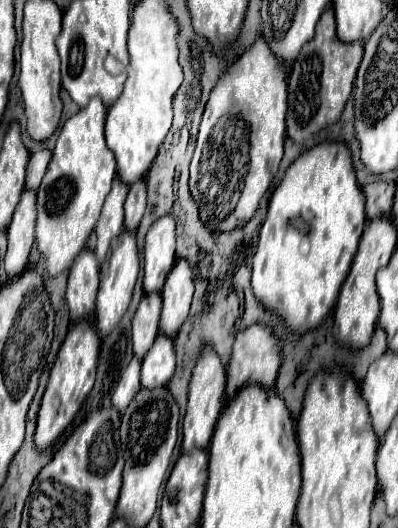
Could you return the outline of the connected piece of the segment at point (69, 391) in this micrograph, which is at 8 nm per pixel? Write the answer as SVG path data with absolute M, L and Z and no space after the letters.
M77 322L69 330L69 334L57 354L55 366L49 376L47 390L41 400L41 408L39 408L39 416L37 416L37 432L35 432L35 446L39 450L49 448L65 432L65 428L73 422L75 414L79 412L81 404L85 402L87 394L91 392L91 388L95 384L99 346L101 346L101 338L91 322Z

